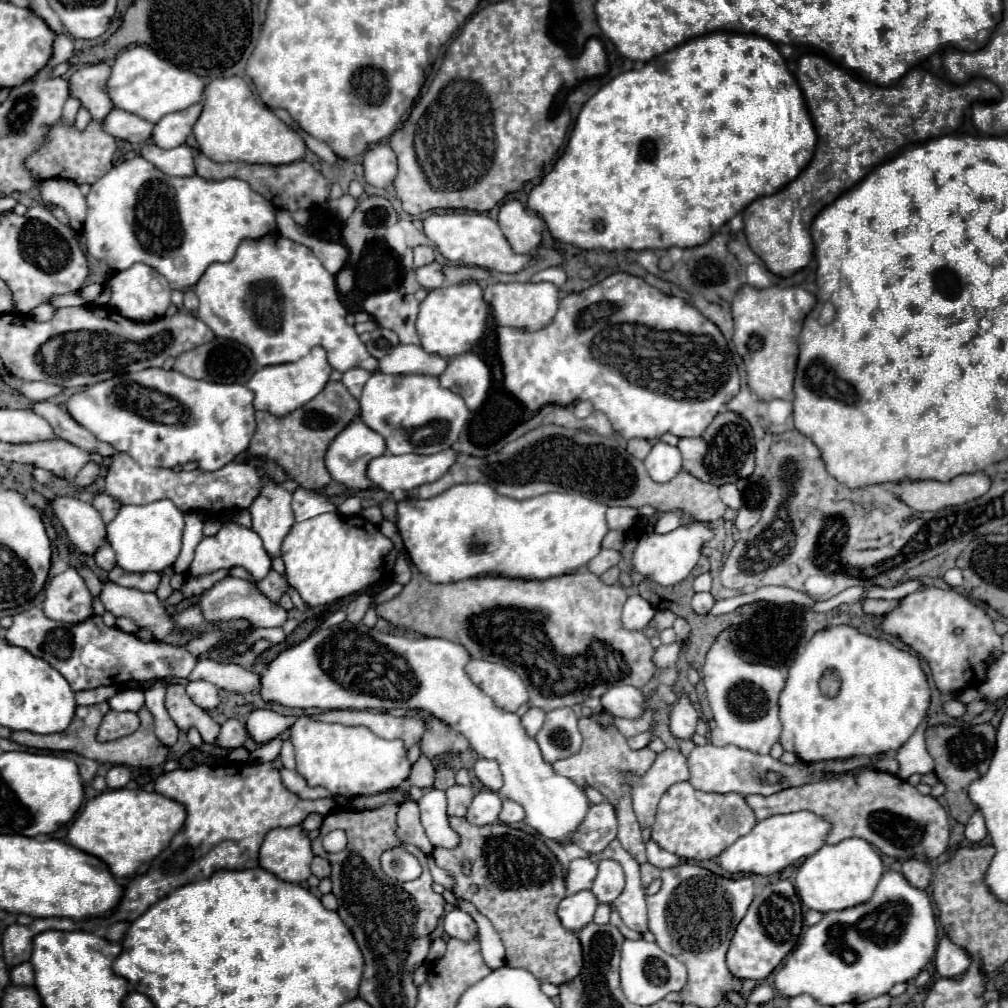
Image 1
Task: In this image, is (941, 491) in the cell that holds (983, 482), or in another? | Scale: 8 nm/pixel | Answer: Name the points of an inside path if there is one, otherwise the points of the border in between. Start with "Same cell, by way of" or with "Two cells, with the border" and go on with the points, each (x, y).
Same cell, by way of (962, 484)

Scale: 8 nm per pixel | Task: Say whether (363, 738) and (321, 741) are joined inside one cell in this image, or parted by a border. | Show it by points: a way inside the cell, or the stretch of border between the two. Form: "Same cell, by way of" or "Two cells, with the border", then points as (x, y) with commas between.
Same cell, by way of (341, 747)

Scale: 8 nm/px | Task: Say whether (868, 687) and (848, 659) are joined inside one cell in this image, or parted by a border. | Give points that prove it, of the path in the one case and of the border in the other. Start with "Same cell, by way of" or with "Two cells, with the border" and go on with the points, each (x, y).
Same cell, by way of (856, 684)

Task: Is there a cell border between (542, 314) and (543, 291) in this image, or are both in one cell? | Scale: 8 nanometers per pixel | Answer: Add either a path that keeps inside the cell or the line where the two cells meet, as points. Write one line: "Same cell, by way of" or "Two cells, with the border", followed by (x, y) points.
Same cell, by way of (539, 303)

